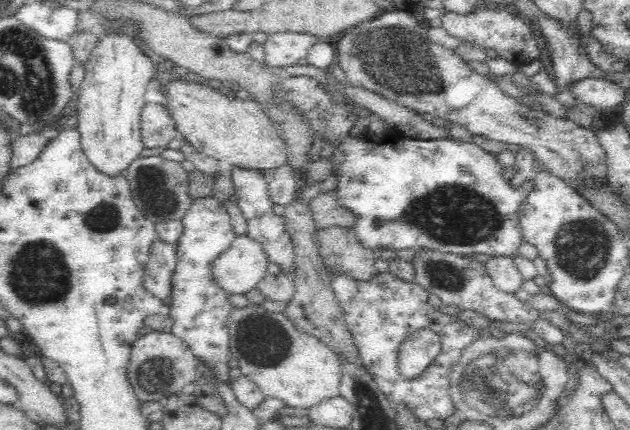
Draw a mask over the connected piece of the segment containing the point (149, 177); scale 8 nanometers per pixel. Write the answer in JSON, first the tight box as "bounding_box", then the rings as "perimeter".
{"bounding_box":[123,155,195,223],"perimeter":[[[158,155],[139,156],[124,169],[123,174],[128,179],[134,203],[152,223],[181,220],[194,203],[195,197],[189,191],[189,173],[179,161],[166,160]]]}

